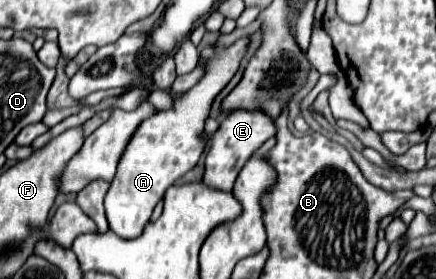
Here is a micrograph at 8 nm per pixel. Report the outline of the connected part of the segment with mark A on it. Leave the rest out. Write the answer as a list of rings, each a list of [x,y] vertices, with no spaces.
[[[244,36],[222,50],[216,50],[216,44],[204,46],[200,52],[200,58],[204,60],[204,76],[198,80],[198,84],[182,94],[176,94],[170,110],[158,110],[138,126],[118,162],[118,172],[104,200],[106,218],[114,234],[122,238],[138,238],[138,234],[142,234],[142,226],[150,220],[152,210],[158,200],[162,200],[166,188],[196,166],[208,138],[204,124],[210,114],[210,106],[220,90],[238,72],[248,44],[250,38]]]

